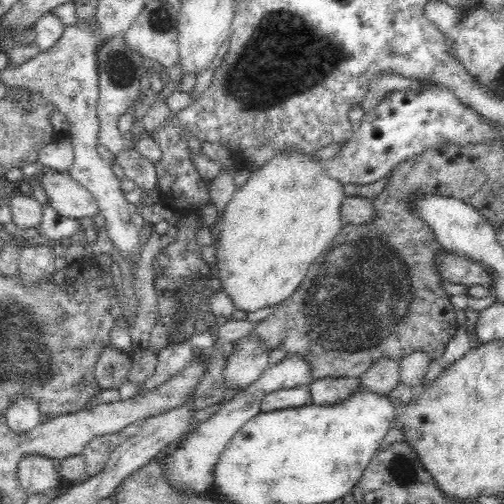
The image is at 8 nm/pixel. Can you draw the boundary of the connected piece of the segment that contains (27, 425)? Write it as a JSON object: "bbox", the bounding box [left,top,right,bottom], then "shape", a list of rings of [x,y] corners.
{"bbox":[4,395,40,433],"shape":[[[28,395],[16,397],[4,412],[8,427],[14,433],[28,433],[40,424],[40,407],[38,402]]]}

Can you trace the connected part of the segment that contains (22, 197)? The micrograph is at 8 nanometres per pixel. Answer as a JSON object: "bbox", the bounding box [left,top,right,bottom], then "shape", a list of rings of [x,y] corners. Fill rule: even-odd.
{"bbox":[6,191,43,232],"shape":[[[23,191],[13,193],[6,203],[11,210],[11,222],[24,232],[27,228],[38,227],[43,219],[42,205],[31,194]]]}

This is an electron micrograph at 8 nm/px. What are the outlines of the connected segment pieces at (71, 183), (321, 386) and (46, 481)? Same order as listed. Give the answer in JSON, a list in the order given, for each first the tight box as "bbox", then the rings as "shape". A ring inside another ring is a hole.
[{"bbox":[39,166,99,218],"shape":[[[39,166],[41,186],[49,198],[49,205],[64,218],[94,218],[99,211],[97,200],[68,172],[60,173]]]},{"bbox":[308,377,361,405],"shape":[[[328,377],[310,381],[308,384],[309,394],[314,404],[331,405],[345,401],[352,393],[361,386],[360,380],[352,377]]]},{"bbox":[18,456,61,496],"shape":[[[24,456],[18,464],[19,483],[29,496],[55,492],[61,477],[57,462],[44,456]]]}]

